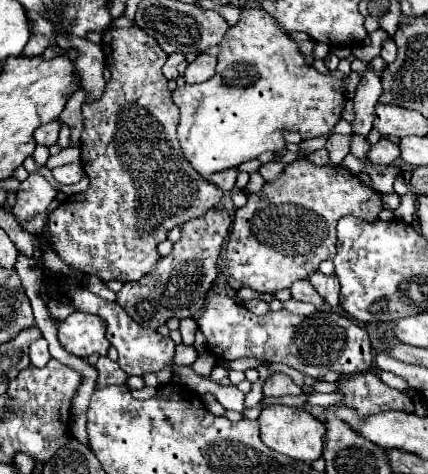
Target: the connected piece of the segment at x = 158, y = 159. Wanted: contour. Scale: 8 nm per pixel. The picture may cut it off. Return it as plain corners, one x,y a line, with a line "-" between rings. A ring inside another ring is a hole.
106,28
102,34
102,46
112,78
98,102
88,102
82,106
84,130
80,138
82,166
90,178
90,186
82,194
72,194
50,214
50,238
52,250
64,260
72,271
67,275
74,281
58,284
61,294
68,293
81,276
98,276
100,280
140,280
158,262
156,246
166,240
166,234
174,226
182,226
192,218
204,216
210,208
218,206
222,200
222,190
204,180
190,164
184,160
180,142
176,138
178,128
178,108
172,102
172,92
168,90
168,80
162,74
162,64
168,54
148,36
142,28

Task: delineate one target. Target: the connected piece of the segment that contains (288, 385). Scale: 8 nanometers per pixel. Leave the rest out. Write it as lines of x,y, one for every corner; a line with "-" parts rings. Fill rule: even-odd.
272,374
270,378
266,378
262,382
262,392
264,392
266,398
268,396
278,398
278,396
288,396
288,394
294,394
294,396
302,394
302,388
296,386
292,382
292,378
286,376
286,374

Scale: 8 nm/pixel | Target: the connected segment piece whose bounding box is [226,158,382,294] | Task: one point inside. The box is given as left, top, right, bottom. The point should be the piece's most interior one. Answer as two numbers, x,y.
282,234

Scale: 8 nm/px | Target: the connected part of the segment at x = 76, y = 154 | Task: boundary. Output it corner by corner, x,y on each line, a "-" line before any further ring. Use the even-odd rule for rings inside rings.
69,147
62,149
57,155
51,155
46,167
52,170
55,167
62,166
69,163
79,162
81,160
81,151
77,147

